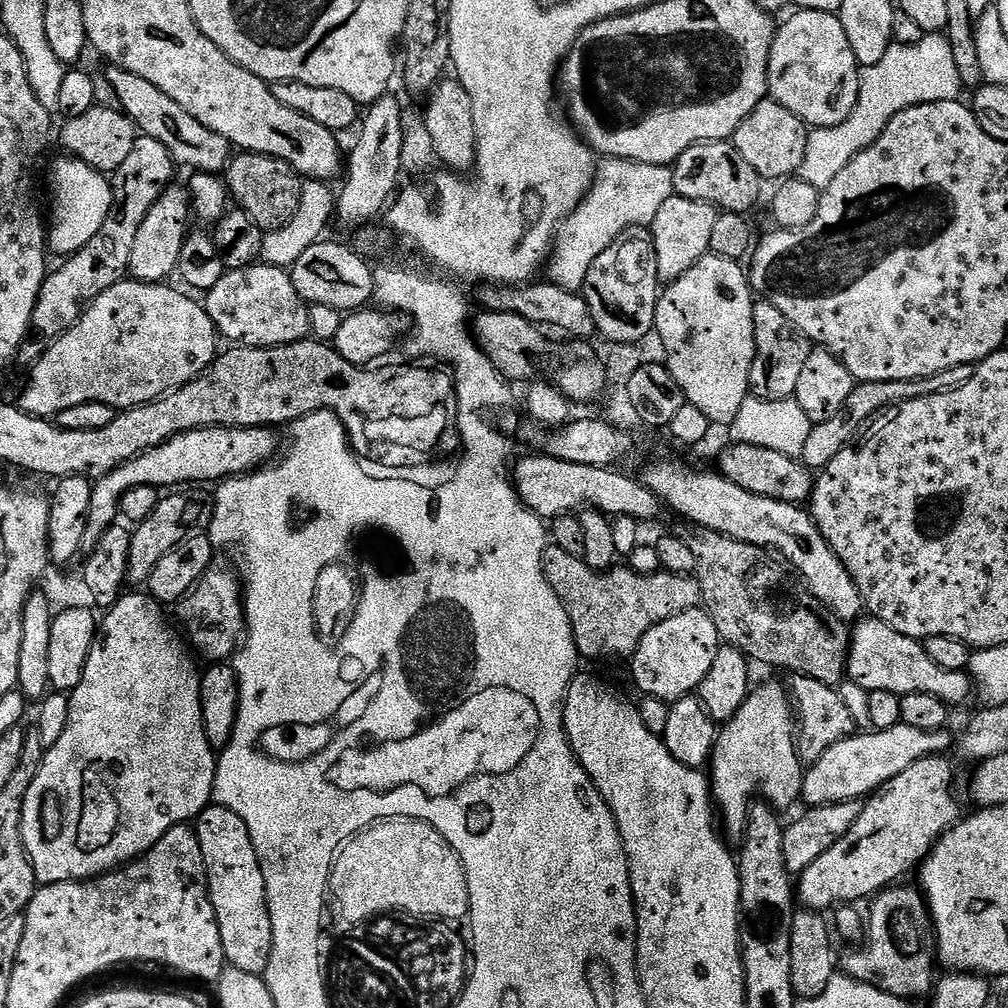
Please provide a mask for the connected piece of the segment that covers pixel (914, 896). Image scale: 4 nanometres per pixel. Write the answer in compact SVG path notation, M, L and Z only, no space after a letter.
M889 886L871 901L872 909L866 912L866 935L863 944L848 950L842 956L842 972L862 983L872 984L887 994L901 996L915 1001L916 996L927 997L933 991L938 980L938 945L936 926L932 922L932 913L928 911L928 902L919 887L900 888Z

